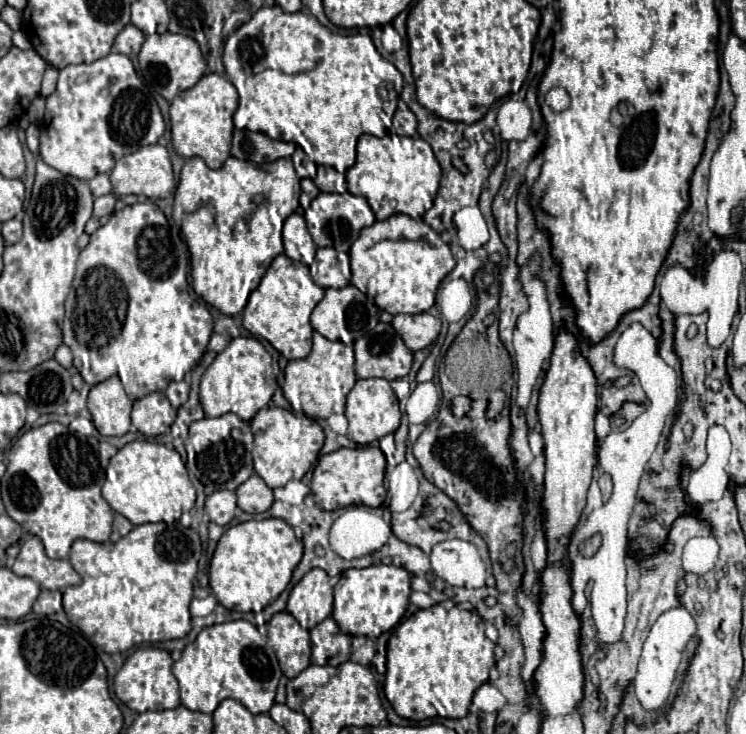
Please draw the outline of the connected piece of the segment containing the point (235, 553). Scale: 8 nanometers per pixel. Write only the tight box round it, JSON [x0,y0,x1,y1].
[209,518,303,612]

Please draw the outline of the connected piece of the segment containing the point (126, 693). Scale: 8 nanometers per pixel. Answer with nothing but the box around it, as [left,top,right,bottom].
[113,646,179,712]

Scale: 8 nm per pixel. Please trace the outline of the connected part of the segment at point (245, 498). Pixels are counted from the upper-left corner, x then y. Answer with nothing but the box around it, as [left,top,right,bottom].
[237,474,273,512]

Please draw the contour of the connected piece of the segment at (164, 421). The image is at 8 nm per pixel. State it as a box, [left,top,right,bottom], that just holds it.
[131,392,177,436]

